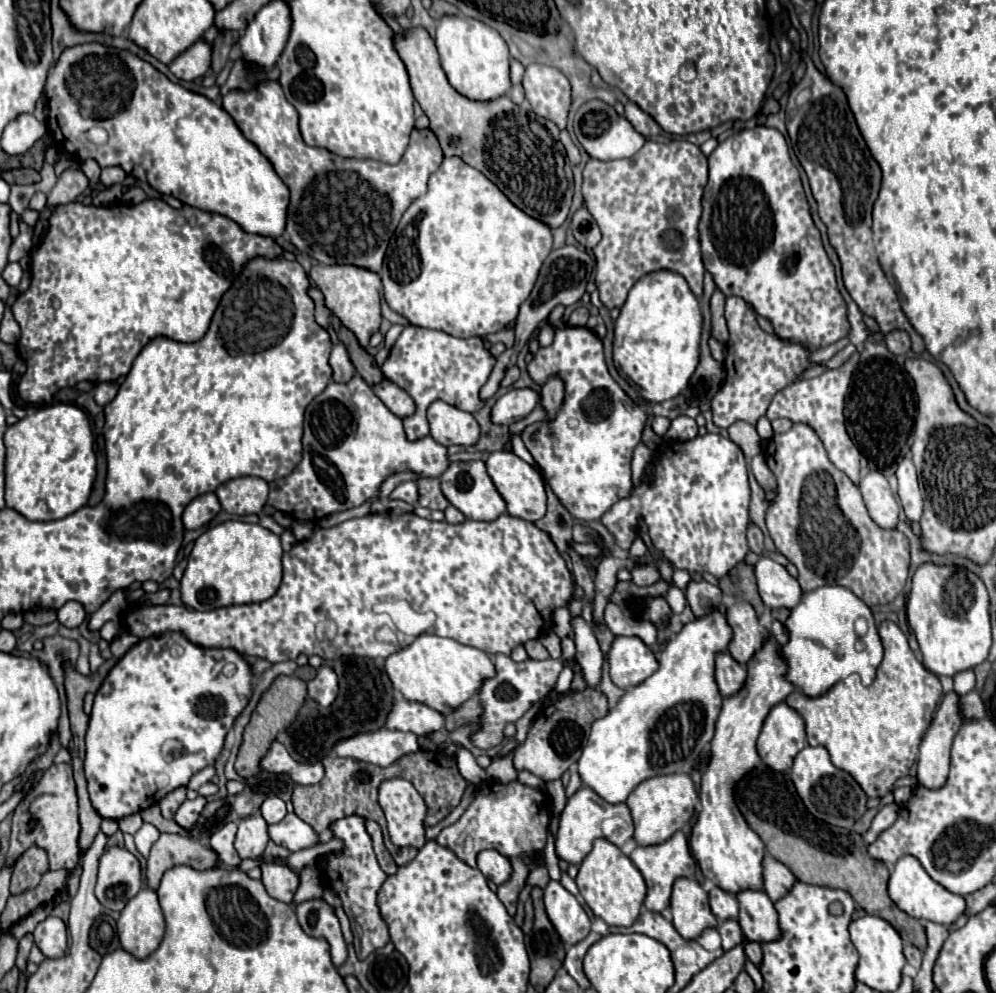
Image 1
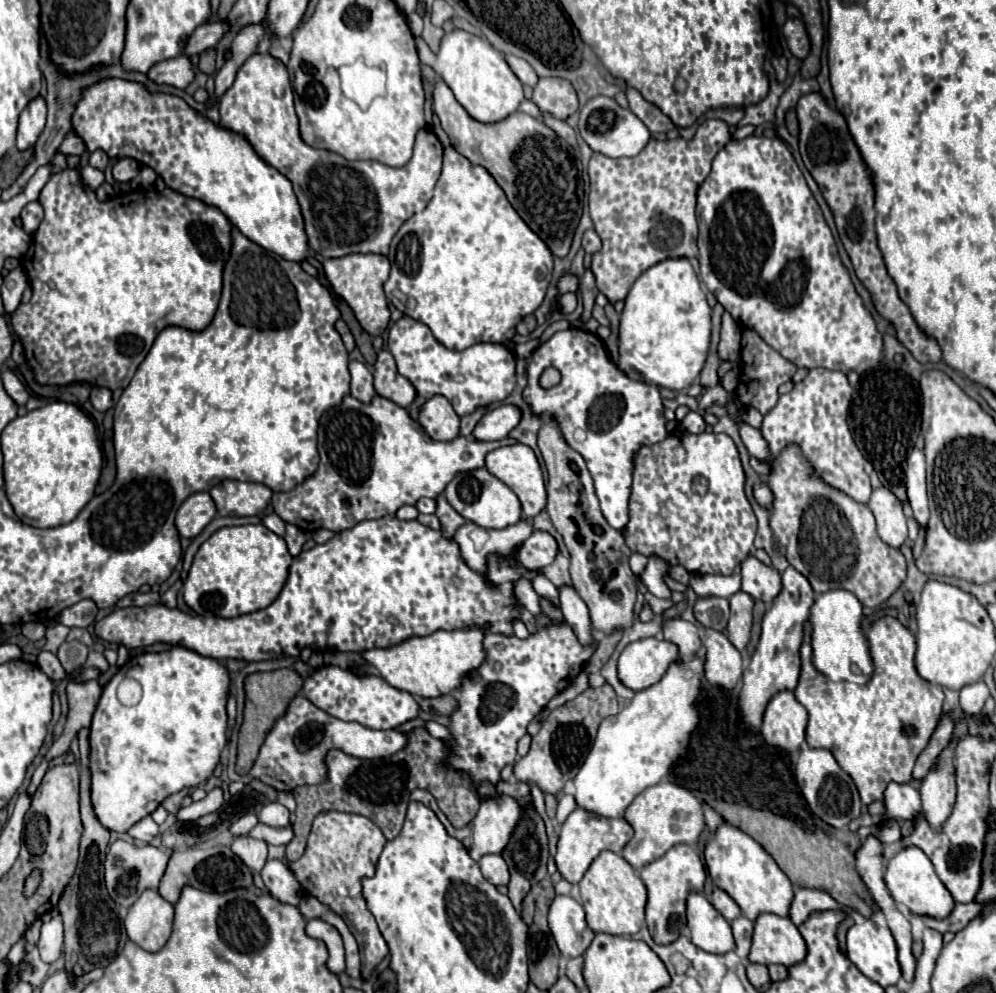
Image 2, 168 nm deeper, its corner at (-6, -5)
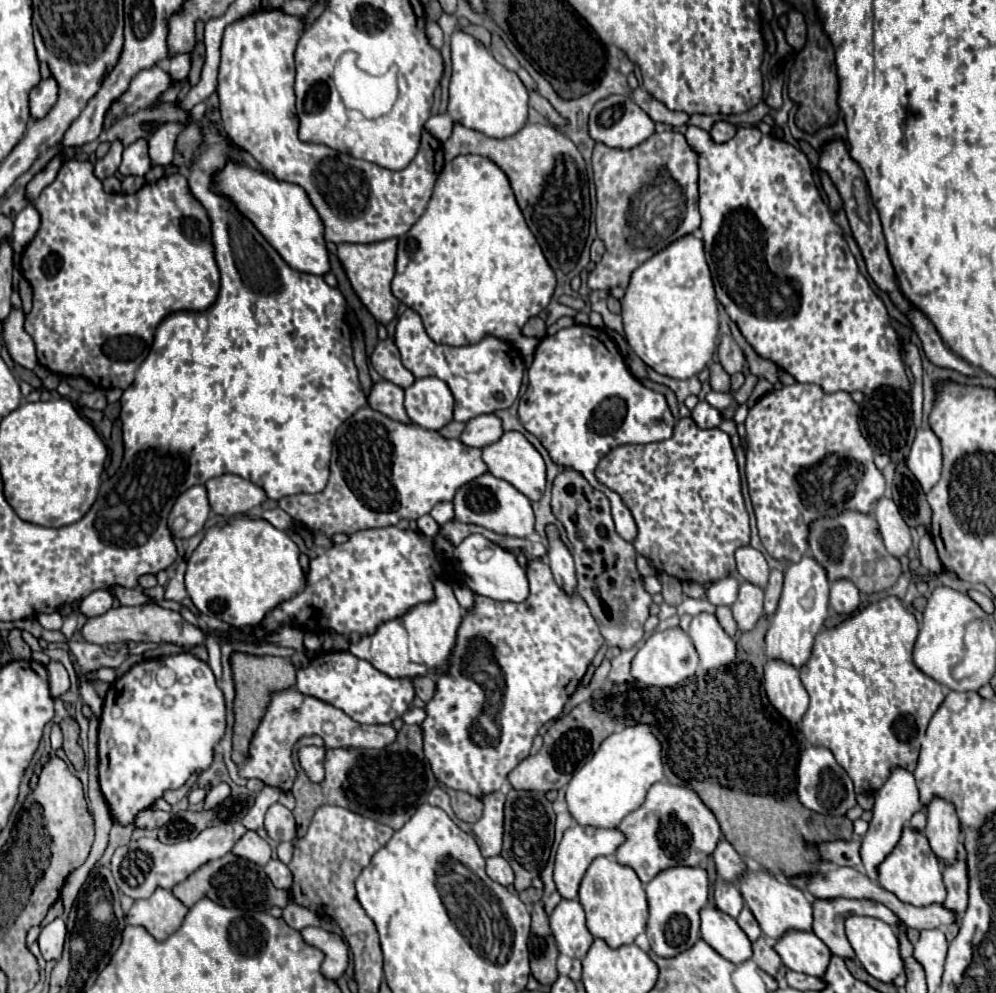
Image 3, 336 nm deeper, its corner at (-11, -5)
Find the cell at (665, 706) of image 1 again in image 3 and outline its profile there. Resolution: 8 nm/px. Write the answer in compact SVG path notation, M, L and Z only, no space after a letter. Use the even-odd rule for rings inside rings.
M627 726L623 728L623 732L611 734L595 752L595 756L579 772L575 772L565 792L567 808L571 818L581 826L617 828L629 812L637 810L643 804L647 790L661 780L661 748L651 732L651 726Z

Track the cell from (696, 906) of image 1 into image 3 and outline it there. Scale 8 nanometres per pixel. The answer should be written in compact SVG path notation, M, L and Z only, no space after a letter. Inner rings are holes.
M717 908L701 910L701 938L723 958L741 964L751 958L751 942L739 924Z

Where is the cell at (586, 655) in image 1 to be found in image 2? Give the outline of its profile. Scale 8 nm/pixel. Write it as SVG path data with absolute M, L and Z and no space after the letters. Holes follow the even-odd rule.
M560 588L560 606L562 606L562 614L568 622L568 626L574 630L576 638L580 640L580 644L588 646L594 642L594 628L592 628L592 620L588 616L588 608L584 604L584 600L576 594L574 588Z

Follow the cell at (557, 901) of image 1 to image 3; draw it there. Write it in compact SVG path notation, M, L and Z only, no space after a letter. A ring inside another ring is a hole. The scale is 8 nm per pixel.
M561 900L551 914L551 930L561 954L583 958L593 944L593 936L585 926L585 912L577 900Z

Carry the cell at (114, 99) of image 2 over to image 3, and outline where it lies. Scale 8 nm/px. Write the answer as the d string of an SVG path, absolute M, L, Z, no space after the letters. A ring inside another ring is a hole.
M227 162L227 166L215 174L215 190L237 204L241 214L255 224L291 268L315 276L325 276L331 270L321 218L301 186L275 180L265 172L255 172L243 162Z

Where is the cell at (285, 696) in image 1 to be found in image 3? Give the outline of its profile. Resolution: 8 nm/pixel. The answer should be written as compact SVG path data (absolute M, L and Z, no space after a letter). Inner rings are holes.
M233 652L231 654L231 670L233 670L233 682L235 682L235 726L233 726L233 762L241 764L247 758L247 748L251 742L253 732L257 730L267 704L269 696L277 690L291 688L295 684L295 666L291 664L289 658L279 658L279 656L251 656L243 652Z

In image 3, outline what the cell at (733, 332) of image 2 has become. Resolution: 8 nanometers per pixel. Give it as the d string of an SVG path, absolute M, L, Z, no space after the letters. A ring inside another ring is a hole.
M723 334L723 336L721 336L721 342L719 342L719 346L717 346L717 360L719 360L719 364L725 368L727 374L741 372L741 368L743 368L743 364L745 364L743 350L739 348L739 344L737 344L729 334Z

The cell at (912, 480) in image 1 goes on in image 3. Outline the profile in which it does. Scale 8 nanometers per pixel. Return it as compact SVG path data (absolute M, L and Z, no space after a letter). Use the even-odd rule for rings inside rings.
M929 428L917 430L907 466L925 492L929 492L941 478L941 464L943 464L943 454L941 454L939 438Z

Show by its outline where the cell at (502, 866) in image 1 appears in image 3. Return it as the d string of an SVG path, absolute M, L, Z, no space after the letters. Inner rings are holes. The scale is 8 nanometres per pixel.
M493 856L493 858L487 858L487 876L503 886L509 886L513 884L513 870L509 866L509 862L501 856Z

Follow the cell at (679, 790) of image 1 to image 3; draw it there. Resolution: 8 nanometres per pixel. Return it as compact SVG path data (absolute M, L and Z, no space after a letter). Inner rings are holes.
M669 782L653 784L645 802L635 812L627 814L617 828L623 832L625 842L617 848L615 860L633 868L643 884L653 880L665 868L701 866L703 860L713 854L717 840L721 840L721 828L701 798L693 790Z

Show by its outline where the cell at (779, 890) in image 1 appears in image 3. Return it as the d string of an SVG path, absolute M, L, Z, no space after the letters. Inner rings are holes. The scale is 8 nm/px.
M815 900L813 902L813 932L831 948L835 956L841 956L843 960L855 960L853 948L847 942L845 936L845 918L859 914L859 916L873 916L889 926L897 928L901 920L883 904L873 900Z

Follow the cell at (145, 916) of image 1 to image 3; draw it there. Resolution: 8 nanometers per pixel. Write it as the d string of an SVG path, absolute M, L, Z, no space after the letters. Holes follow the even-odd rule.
M157 888L149 898L137 900L125 920L127 924L143 926L155 940L165 940L181 926L187 912L189 908L171 890Z

